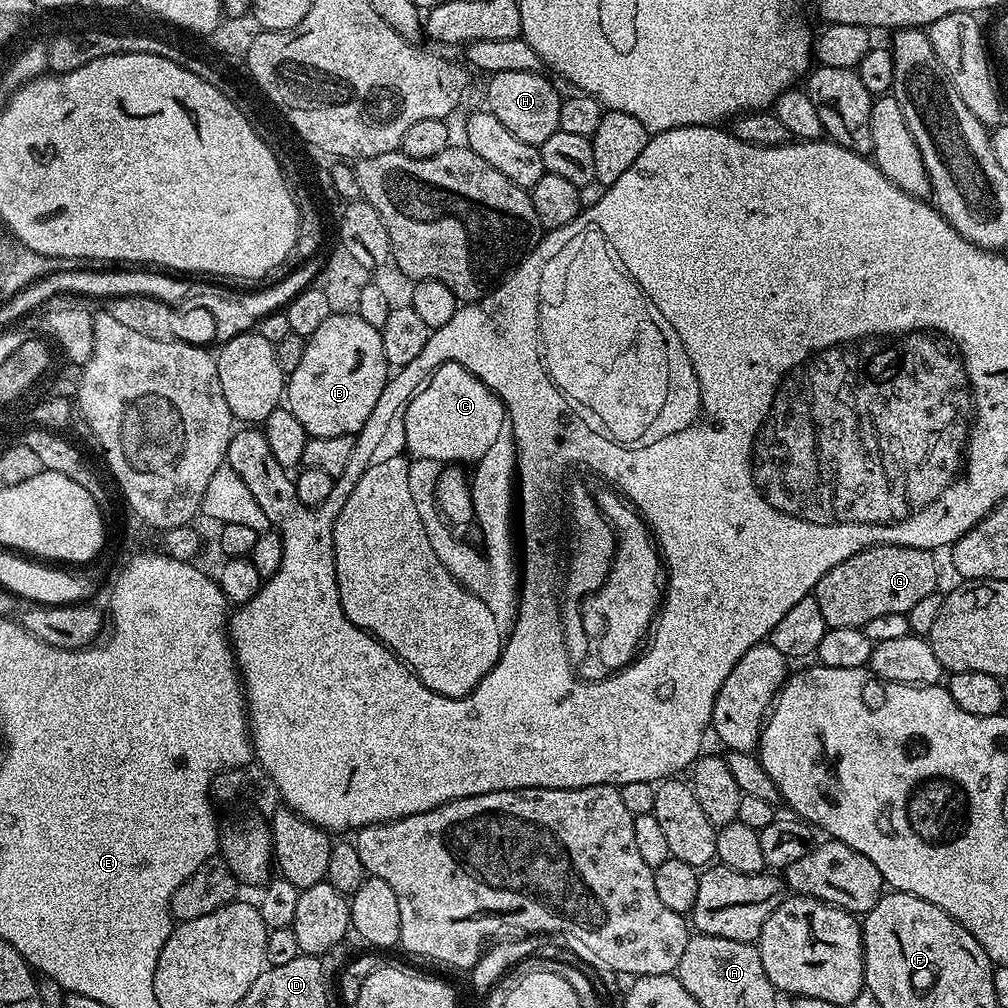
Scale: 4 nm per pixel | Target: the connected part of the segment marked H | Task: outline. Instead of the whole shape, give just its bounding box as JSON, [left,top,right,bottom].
[484,70,562,146]

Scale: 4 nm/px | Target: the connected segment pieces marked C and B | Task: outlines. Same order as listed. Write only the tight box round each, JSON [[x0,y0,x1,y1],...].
[[402,364,503,460],[286,313,389,437]]

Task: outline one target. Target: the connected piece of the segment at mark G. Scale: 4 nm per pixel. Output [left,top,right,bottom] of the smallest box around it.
[815,544,937,629]

